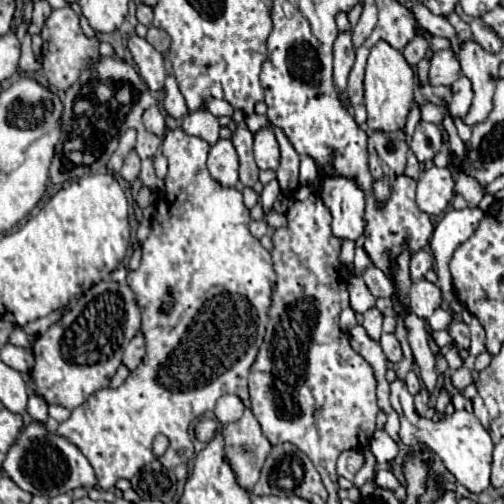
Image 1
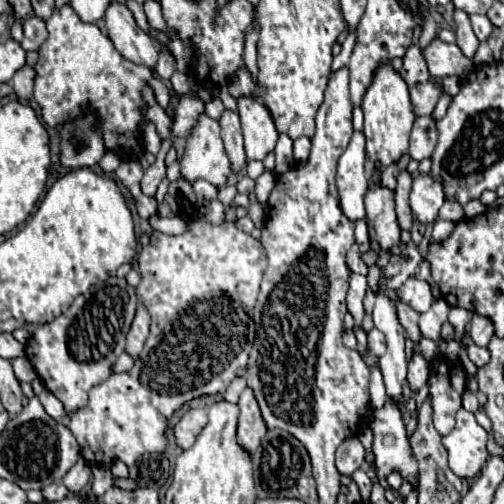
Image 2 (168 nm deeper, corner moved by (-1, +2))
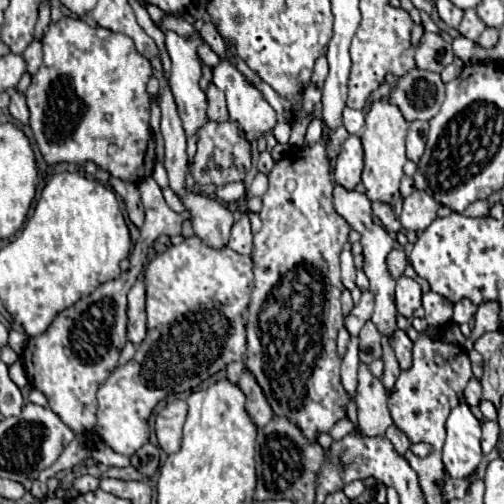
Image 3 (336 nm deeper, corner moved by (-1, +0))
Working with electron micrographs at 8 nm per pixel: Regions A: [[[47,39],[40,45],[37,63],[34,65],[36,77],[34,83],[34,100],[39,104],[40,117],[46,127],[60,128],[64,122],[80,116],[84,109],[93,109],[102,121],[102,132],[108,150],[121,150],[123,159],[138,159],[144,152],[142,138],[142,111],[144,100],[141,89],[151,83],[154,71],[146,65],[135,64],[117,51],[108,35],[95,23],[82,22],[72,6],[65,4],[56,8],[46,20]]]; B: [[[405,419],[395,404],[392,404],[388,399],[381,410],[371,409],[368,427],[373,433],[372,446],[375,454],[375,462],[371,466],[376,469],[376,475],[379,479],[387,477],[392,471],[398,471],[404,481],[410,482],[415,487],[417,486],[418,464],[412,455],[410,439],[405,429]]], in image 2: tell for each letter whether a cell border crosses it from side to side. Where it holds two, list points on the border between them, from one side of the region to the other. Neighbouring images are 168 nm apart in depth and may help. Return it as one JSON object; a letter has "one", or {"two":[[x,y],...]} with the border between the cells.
{"A":"one","B":"one"}

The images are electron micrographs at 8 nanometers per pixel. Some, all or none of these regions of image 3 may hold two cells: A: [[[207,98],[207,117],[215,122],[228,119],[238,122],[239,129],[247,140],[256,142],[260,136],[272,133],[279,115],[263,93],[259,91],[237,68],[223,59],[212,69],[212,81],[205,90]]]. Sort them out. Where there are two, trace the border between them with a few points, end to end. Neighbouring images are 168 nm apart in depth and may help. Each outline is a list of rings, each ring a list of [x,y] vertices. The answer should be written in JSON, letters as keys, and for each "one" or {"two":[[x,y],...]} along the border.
{"A":{"two":[[212,80],[224,94],[229,118]]}}

